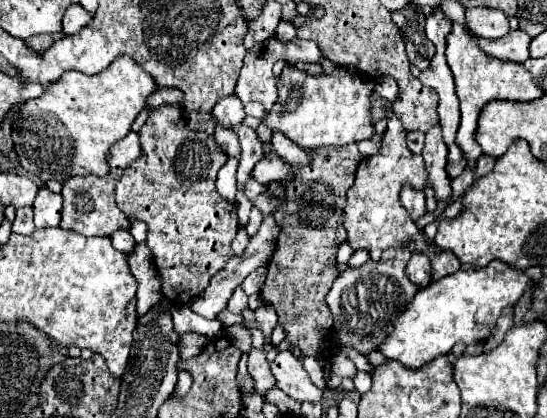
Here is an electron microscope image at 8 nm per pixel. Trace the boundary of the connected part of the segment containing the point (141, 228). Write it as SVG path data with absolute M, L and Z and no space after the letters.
M128 219L128 221L130 221L130 233L136 237L136 243L144 243L146 241L146 225L136 219Z

